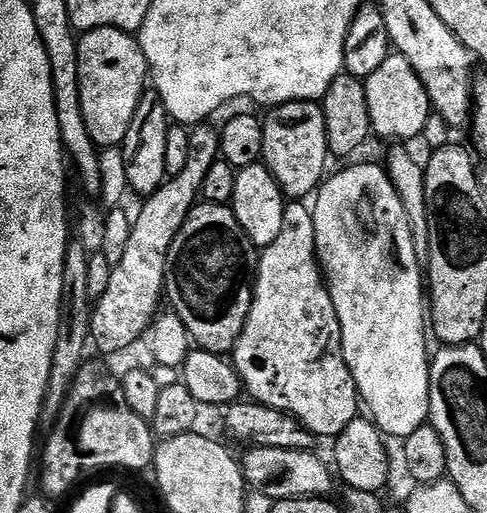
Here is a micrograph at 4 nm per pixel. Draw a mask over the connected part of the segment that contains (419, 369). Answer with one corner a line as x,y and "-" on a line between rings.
355,165
352,169
343,169
340,173
335,173
326,178
320,184
313,200
315,205
310,206
311,218
313,219
313,231
315,232
315,256
318,260
320,270
322,270
323,280
327,287
327,294
331,296
331,302
336,309
336,317
340,325
340,343
343,346
344,363
351,372
351,378
355,380
355,392
359,394
360,402
368,409
370,420
373,422
380,434
388,438
399,437
406,439
410,433
417,431
420,425
424,424
426,413
429,413
429,405
425,400
425,378
428,376
429,361
423,358
423,353
419,348
423,345
423,329
425,333
425,293
423,289
418,289
416,282
419,277
410,267
408,260
408,250
416,246
415,240
411,238
412,230
409,228
409,218
403,209
403,201
399,194
388,191
378,197
371,193
375,189
375,169
371,165

